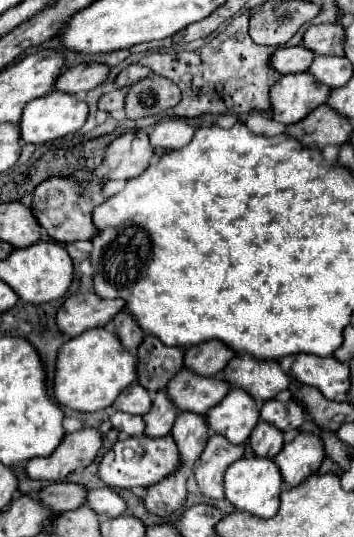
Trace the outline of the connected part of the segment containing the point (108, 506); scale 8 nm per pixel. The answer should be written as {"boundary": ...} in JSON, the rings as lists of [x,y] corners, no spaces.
{"boundary":[[[107,486],[105,488],[99,488],[99,490],[91,490],[85,504],[89,508],[93,508],[101,518],[103,516],[115,518],[115,516],[121,516],[127,510],[125,500],[115,490],[111,490]]]}

